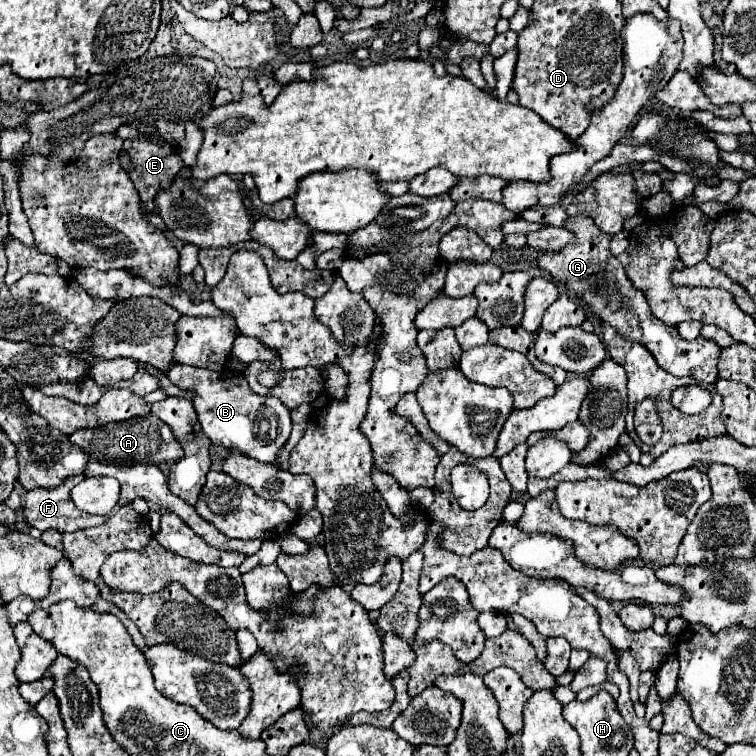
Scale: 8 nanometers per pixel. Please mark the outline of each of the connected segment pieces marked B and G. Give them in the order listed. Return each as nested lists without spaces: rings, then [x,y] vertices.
[[[172,365],[166,373],[182,391],[194,393],[194,409],[204,435],[214,443],[240,451],[262,463],[276,465],[276,453],[286,443],[292,423],[290,411],[276,397],[264,397],[250,389],[246,377],[238,371],[210,371],[190,365]]]
[[[560,205],[532,207],[524,211],[524,215],[520,217],[524,217],[526,221],[564,227],[574,235],[572,243],[568,243],[568,247],[560,251],[536,251],[536,265],[542,271],[548,271],[552,279],[560,281],[562,287],[566,287],[582,303],[586,303],[598,317],[602,327],[614,327],[620,333],[620,337],[628,341],[632,339],[634,343],[642,343],[654,355],[658,365],[676,377],[694,377],[698,383],[716,383],[718,379],[716,363],[720,357],[720,347],[710,339],[694,339],[694,341],[680,339],[676,335],[676,327],[668,327],[660,319],[656,319],[650,311],[644,293],[632,285],[620,261],[610,253],[608,243],[612,237],[600,231],[590,217],[586,215],[568,217]]]

